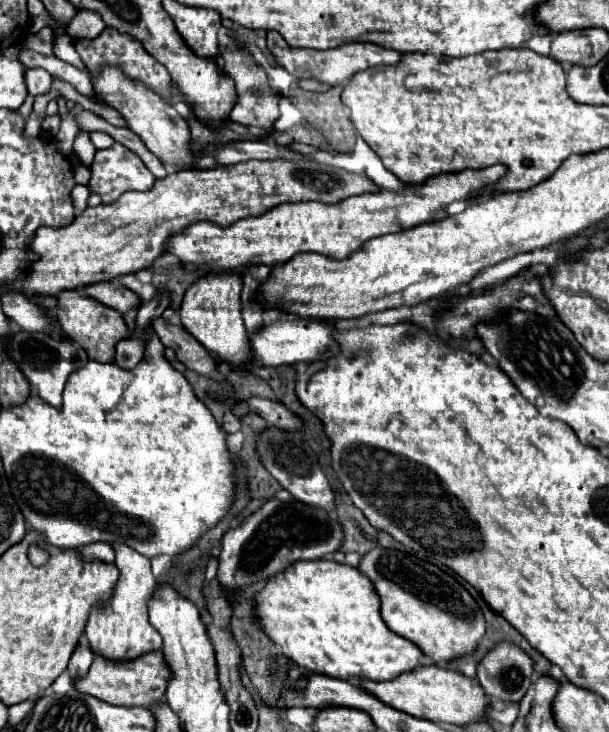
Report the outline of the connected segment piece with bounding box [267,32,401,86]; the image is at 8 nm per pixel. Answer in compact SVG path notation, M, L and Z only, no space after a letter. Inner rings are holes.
M269 32L267 34L267 48L269 52L275 56L277 66L285 68L289 74L293 74L295 78L313 78L319 82L325 82L329 86L339 86L339 84L347 84L353 74L367 70L371 66L397 66L401 62L401 54L397 50L385 50L377 44L367 44L367 42L353 42L353 44L345 44L339 48L331 48L331 50L311 50L311 48L291 48L277 32Z

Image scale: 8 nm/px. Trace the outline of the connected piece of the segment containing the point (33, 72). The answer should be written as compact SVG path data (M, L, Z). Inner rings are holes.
M25 68L25 86L31 96L45 94L51 88L51 74L43 68Z

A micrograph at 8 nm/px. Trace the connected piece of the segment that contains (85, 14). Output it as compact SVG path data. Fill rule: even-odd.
M77 10L75 18L67 26L67 34L73 40L93 40L107 28L105 22L101 22L101 16L93 10Z

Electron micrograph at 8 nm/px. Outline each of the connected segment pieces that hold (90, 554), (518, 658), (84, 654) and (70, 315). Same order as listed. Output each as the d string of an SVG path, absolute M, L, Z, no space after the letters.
M89 544L85 548L81 548L81 556L91 562L91 560L99 560L99 562L113 562L115 552L109 544Z
M497 642L477 664L477 680L491 700L519 702L531 686L533 660L513 642Z
M81 636L81 640L79 640L79 644L77 644L77 648L75 648L73 656L71 656L71 660L69 660L69 666L67 666L67 670L69 670L69 674L71 674L73 680L87 674L91 662L93 662L93 656L95 654L93 654L87 638Z
M63 290L57 294L57 320L65 336L73 338L73 342L77 342L87 352L89 360L103 364L115 360L115 344L127 336L125 320L117 310L93 302L93 298L81 296L77 290Z

